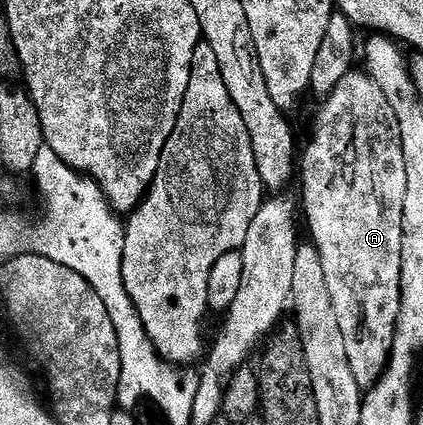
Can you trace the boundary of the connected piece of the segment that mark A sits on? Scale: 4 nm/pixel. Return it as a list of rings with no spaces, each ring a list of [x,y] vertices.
[[[359,69],[341,77],[341,85],[322,103],[323,108],[315,115],[311,140],[301,151],[301,211],[307,214],[310,242],[314,243],[317,253],[321,253],[325,265],[325,281],[345,336],[349,367],[353,369],[353,377],[357,377],[359,388],[370,389],[387,369],[401,309],[401,221],[407,184],[401,129],[393,105],[389,105],[389,97],[381,93],[381,85]]]

